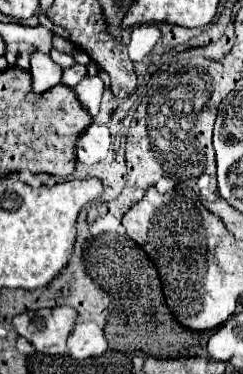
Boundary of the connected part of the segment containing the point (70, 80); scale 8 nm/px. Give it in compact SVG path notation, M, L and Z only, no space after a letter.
M74 64L72 68L64 68L62 84L68 86L68 88L74 88L84 74L86 74L86 66L82 66L82 64Z

